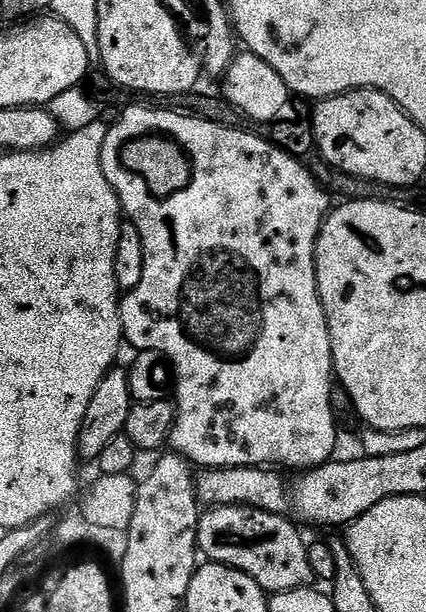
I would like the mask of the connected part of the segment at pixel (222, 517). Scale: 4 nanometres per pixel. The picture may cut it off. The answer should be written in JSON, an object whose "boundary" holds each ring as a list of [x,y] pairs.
{"boundary":[[[214,506],[202,513],[197,525],[197,549],[208,561],[230,566],[251,576],[251,580],[258,582],[261,589],[270,595],[282,594],[308,587],[314,581],[311,564],[307,560],[309,547],[297,530],[300,530],[298,523],[284,514],[263,512],[254,506]]]}

